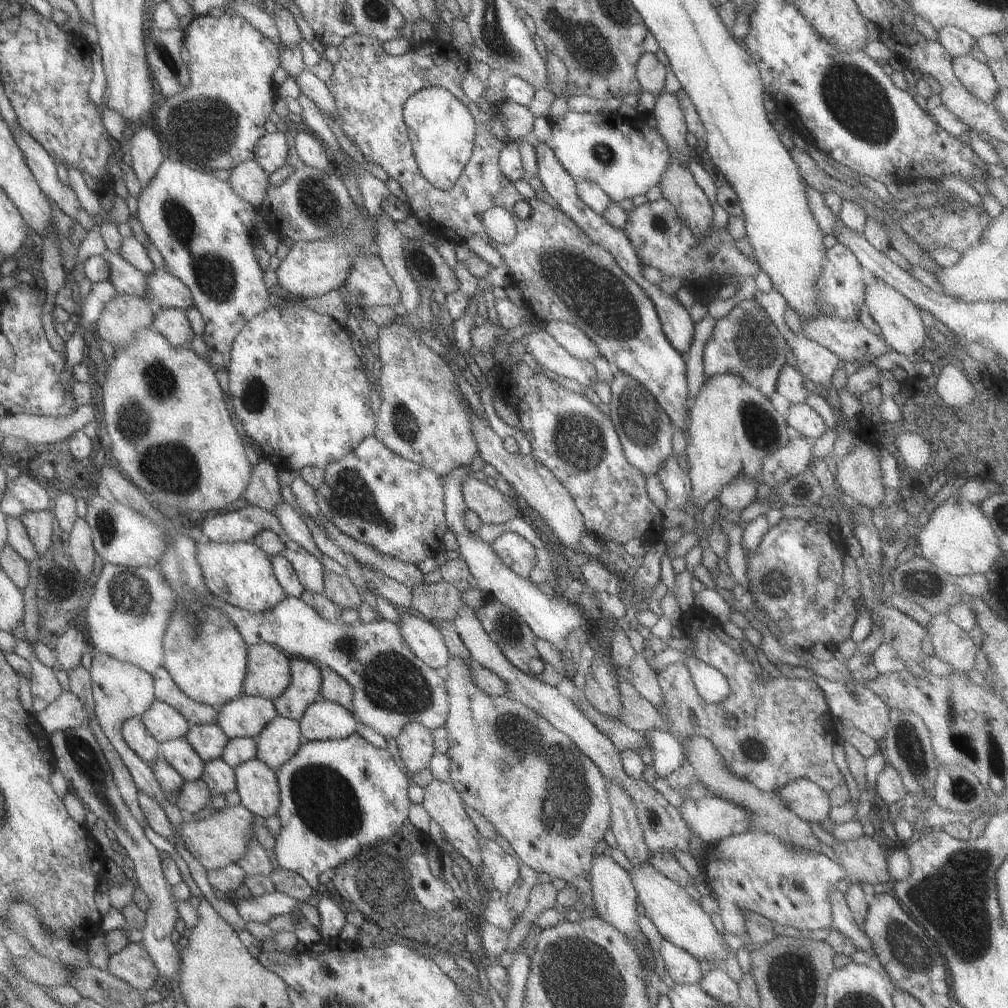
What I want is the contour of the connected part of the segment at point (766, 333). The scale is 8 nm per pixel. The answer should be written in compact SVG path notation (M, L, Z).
M761 296L745 299L735 304L726 316L715 320L703 352L703 367L706 379L722 373L735 374L770 398L776 392L779 371L786 364L788 346L761 304Z

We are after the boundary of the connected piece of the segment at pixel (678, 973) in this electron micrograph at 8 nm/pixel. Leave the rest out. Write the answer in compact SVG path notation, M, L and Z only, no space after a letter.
M663 940L659 951L665 962L665 970L675 983L698 984L704 976L700 970L700 961L689 952L674 946L674 943Z

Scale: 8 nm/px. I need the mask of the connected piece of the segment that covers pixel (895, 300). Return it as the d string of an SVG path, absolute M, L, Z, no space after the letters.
M867 275L863 304L874 322L880 326L881 337L893 348L893 354L898 352L902 356L910 357L923 347L929 330L922 322L920 309L902 293L889 287L884 281Z

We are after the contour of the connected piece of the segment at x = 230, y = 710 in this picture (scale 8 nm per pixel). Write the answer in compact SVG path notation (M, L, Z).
M240 693L234 700L217 706L216 724L229 738L255 737L278 715L273 700Z

